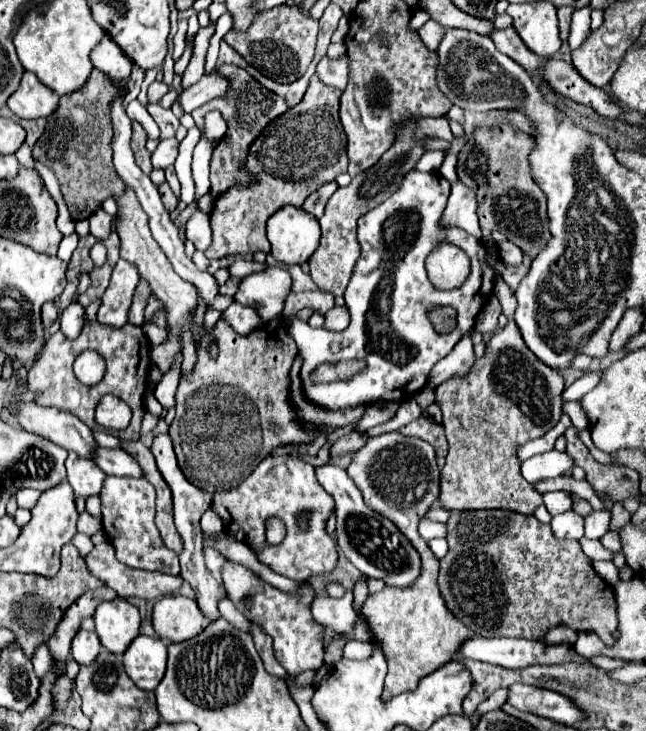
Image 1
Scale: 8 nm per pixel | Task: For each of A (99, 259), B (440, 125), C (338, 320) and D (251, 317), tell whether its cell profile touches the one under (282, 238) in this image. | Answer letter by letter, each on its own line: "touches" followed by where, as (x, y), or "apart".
A: apart
B: touches (319, 240)
C: apart
D: apart

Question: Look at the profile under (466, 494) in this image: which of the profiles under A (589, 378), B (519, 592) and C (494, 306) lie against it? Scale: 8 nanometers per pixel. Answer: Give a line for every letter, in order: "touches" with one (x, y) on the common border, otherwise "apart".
A: touches (560, 395)
B: touches (494, 509)
C: touches (499, 303)

